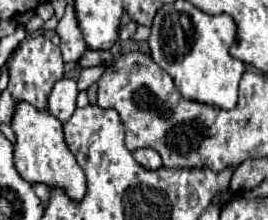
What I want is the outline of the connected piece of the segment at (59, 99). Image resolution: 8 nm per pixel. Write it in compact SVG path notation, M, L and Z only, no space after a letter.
M69 78L59 80L53 86L51 96L49 96L49 112L65 124L73 116L77 94L79 94L79 88L77 88L75 80L69 80Z

